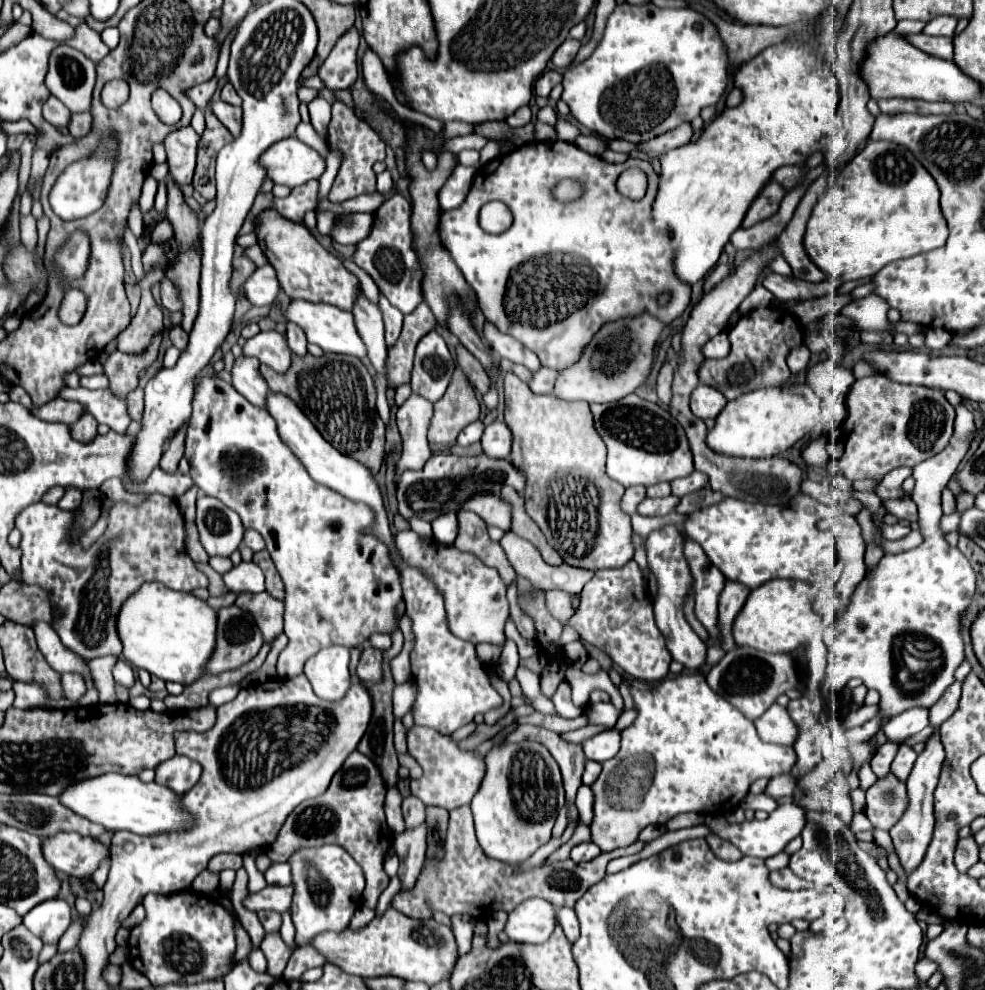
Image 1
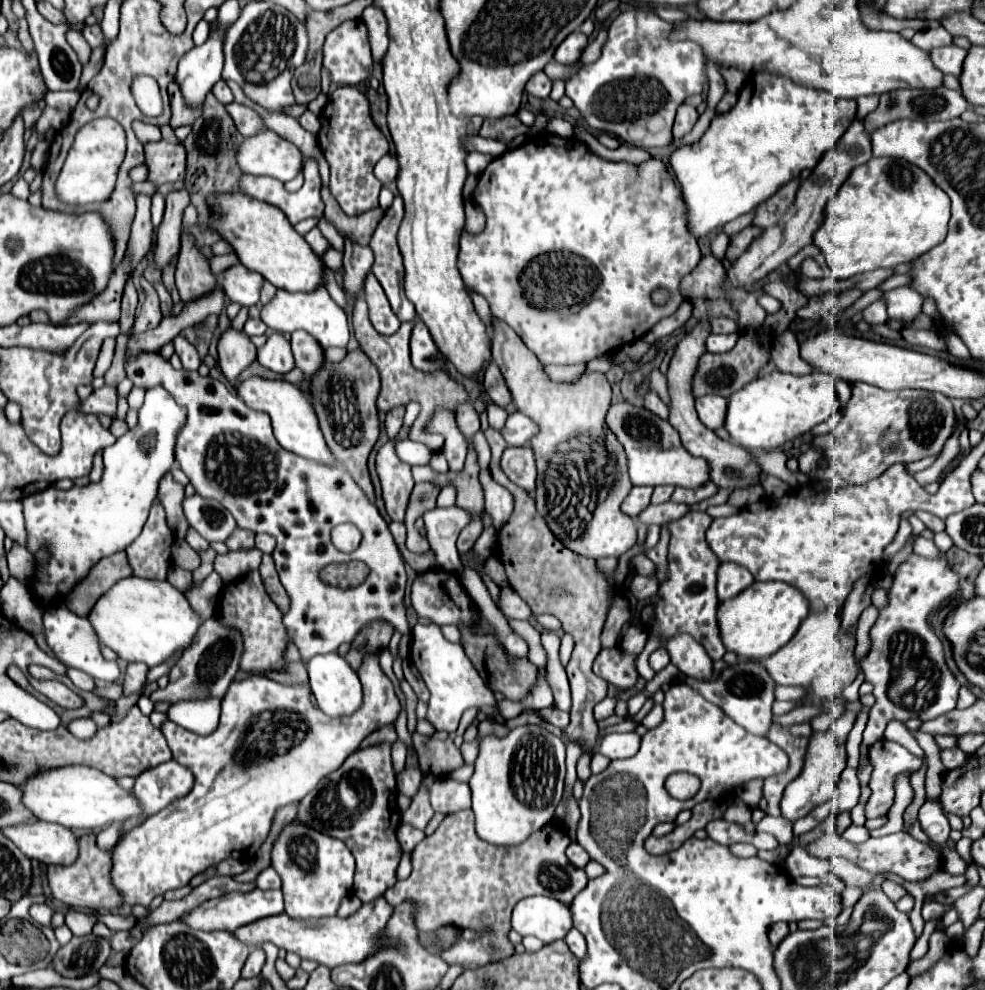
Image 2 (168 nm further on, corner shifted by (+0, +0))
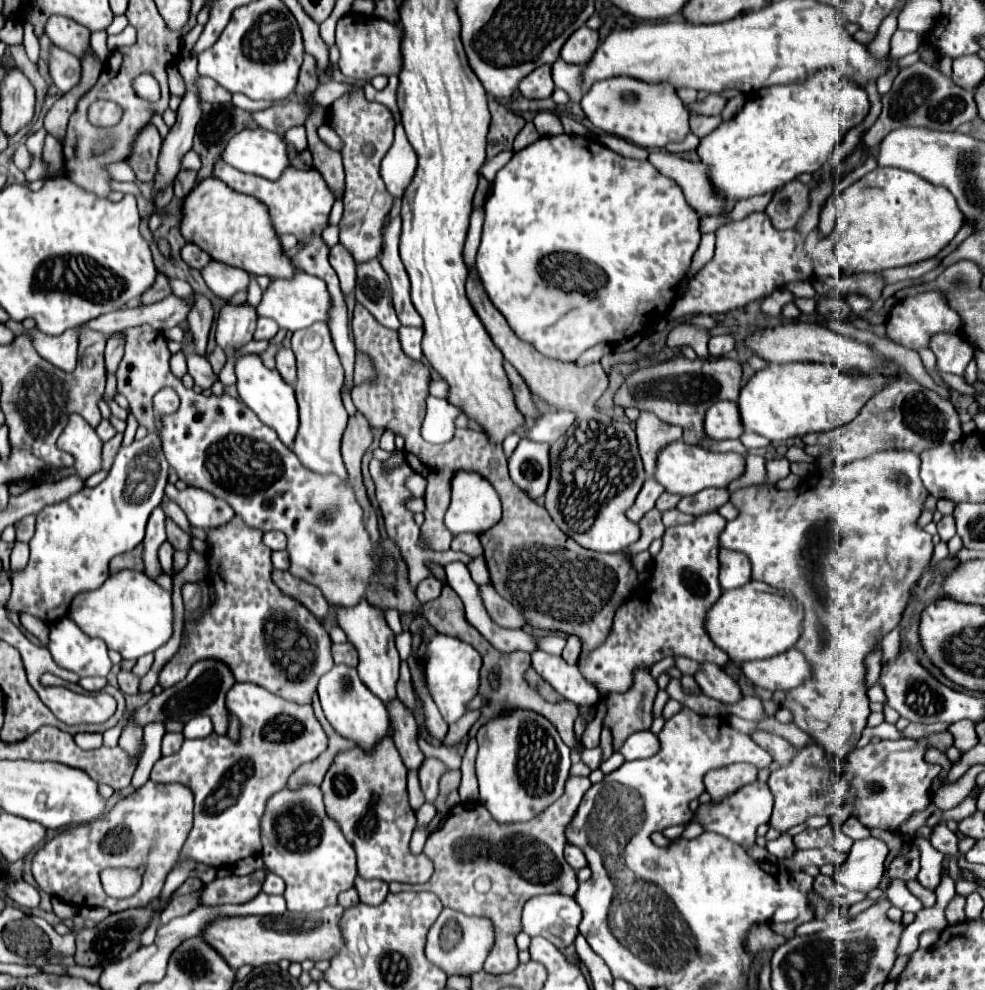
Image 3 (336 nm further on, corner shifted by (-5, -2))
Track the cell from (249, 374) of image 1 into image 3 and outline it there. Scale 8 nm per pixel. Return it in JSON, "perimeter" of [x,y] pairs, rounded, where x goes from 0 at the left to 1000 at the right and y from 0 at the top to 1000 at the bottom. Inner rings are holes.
{"perimeter":[[[229,304],[219,326],[219,346],[227,355],[238,355],[240,351],[250,348],[252,344],[256,344],[260,322],[260,312],[254,306],[236,308],[234,304]]]}

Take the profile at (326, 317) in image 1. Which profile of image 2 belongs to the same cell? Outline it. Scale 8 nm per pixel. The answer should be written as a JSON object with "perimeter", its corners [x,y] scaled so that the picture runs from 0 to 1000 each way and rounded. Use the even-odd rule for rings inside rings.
{"perimeter":[[[324,290],[318,296],[293,296],[283,292],[275,306],[271,306],[265,314],[265,324],[283,334],[283,336],[297,336],[302,332],[312,334],[324,348],[330,351],[352,351],[354,346],[354,326],[350,314],[334,300],[332,292]]]}

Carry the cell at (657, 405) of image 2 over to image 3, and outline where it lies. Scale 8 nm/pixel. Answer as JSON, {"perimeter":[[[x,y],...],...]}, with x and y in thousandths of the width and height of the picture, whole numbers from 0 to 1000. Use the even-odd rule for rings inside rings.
{"perimeter":[[[650,417],[650,423],[646,425],[646,439],[648,439],[648,452],[650,452],[652,466],[654,466],[656,482],[664,482],[668,456],[692,443],[692,433],[670,425],[662,417]]]}

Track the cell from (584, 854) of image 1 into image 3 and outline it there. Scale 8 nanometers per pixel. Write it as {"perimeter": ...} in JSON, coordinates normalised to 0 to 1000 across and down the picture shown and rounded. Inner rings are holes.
{"perimeter":[[[575,854],[575,858],[573,858],[573,868],[575,868],[575,872],[581,876],[581,878],[591,878],[591,876],[595,876],[595,866],[591,864],[591,860],[587,858],[587,856],[583,856],[583,854]]]}

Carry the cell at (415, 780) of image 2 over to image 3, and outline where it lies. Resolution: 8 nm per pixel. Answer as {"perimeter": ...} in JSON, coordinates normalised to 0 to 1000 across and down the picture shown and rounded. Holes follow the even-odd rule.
{"perimeter":[[[402,704],[392,710],[398,730],[398,748],[414,777],[424,777],[430,769],[430,761],[424,755],[424,732],[418,718]]]}

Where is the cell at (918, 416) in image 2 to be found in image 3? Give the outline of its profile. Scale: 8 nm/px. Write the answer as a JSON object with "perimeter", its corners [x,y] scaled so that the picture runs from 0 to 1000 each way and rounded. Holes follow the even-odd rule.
{"perimeter":[[[912,383],[904,387],[899,393],[891,395],[883,403],[883,407],[875,411],[873,419],[863,427],[847,435],[816,439],[814,445],[818,449],[843,452],[843,458],[835,462],[835,466],[830,468],[830,472],[837,474],[847,468],[861,468],[899,454],[922,454],[934,460],[940,454],[946,454],[954,447],[966,447],[975,441],[977,441],[977,433],[975,433],[973,417],[964,405],[958,405],[950,395],[936,391],[930,385]]]}

